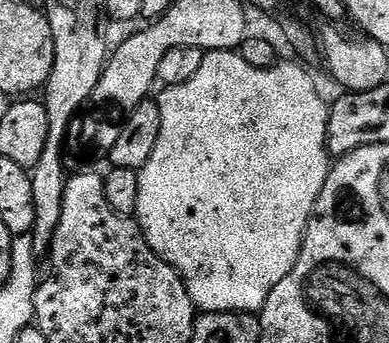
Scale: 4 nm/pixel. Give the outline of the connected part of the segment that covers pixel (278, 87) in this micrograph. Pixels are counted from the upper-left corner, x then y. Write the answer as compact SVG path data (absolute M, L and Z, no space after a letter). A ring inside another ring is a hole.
M206 51L200 59L201 64L190 79L185 79L182 83L167 88L161 96L156 96L155 102L159 109L159 141L155 141L155 153L151 153L151 161L147 161L147 165L143 165L139 172L139 205L135 222L145 234L153 252L177 270L198 312L211 315L257 313L267 297L271 297L271 289L275 289L275 285L279 285L279 281L283 281L283 277L287 277L287 273L295 269L309 218L313 216L319 193L323 193L323 185L329 176L331 156L325 144L329 103L317 92L312 77L304 71L306 68L300 62L277 61L272 67L255 69L255 65L247 65L240 53L232 51Z

